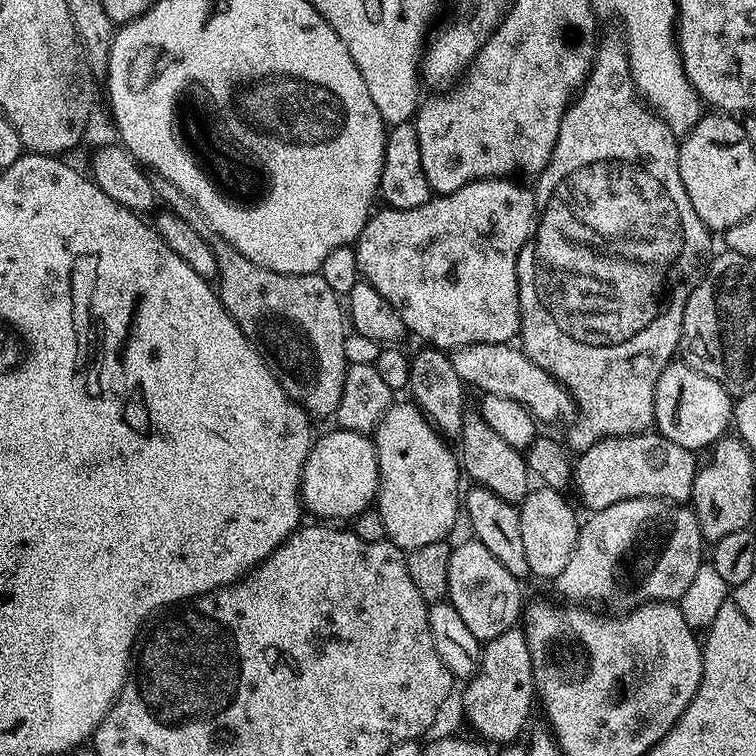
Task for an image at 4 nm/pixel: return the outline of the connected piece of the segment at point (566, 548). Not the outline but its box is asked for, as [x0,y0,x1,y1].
[518,486,582,582]

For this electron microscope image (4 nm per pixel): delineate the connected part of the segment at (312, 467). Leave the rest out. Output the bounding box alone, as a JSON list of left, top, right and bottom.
[300,431,380,522]

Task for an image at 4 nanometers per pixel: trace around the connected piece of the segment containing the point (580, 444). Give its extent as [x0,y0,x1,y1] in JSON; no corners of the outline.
[516,35,713,454]

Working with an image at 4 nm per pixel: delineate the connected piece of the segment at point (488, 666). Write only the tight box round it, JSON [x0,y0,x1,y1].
[464,627,534,746]

